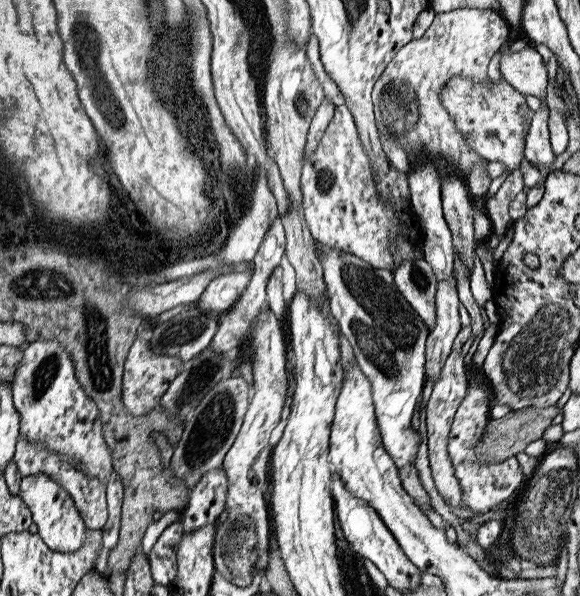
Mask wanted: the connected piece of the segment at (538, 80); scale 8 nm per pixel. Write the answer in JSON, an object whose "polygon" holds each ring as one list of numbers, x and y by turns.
{"polygon":[[526,43,516,49,504,51,500,57,500,75,510,87,524,97,546,99,548,87,548,67,544,65,546,57,538,55,532,43]]}

